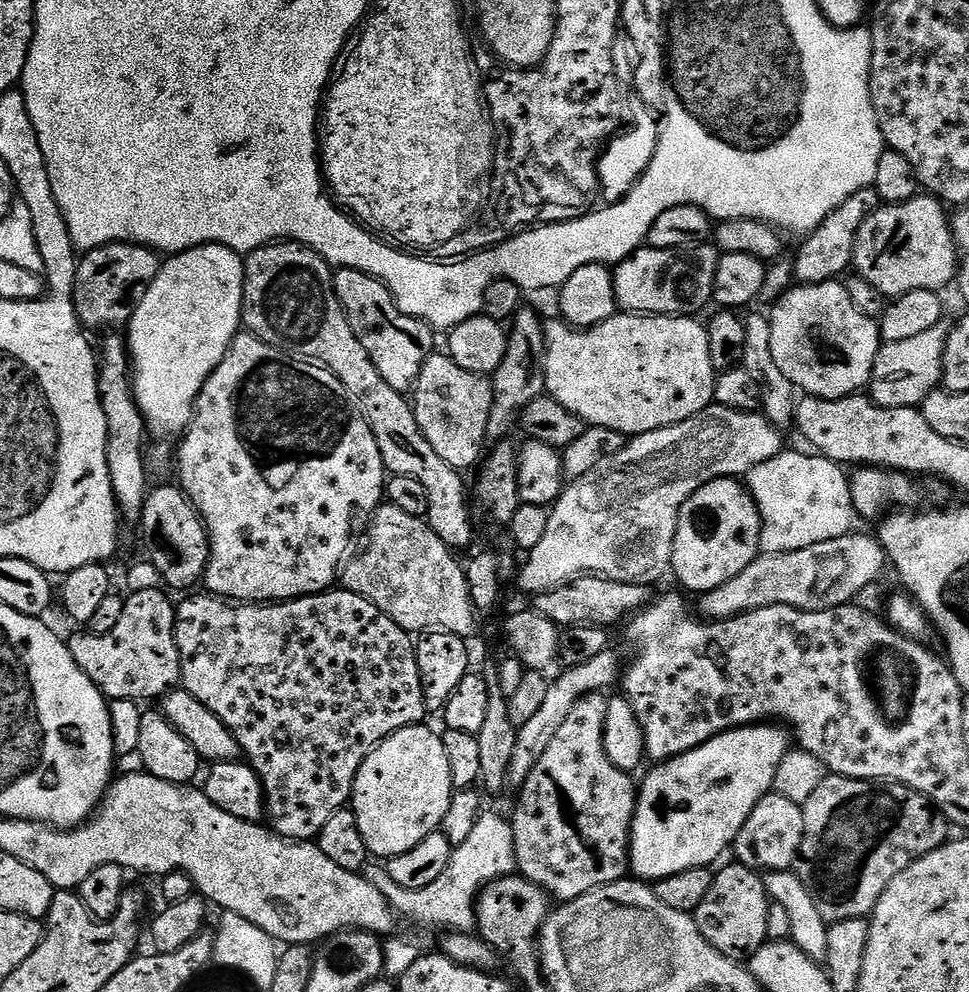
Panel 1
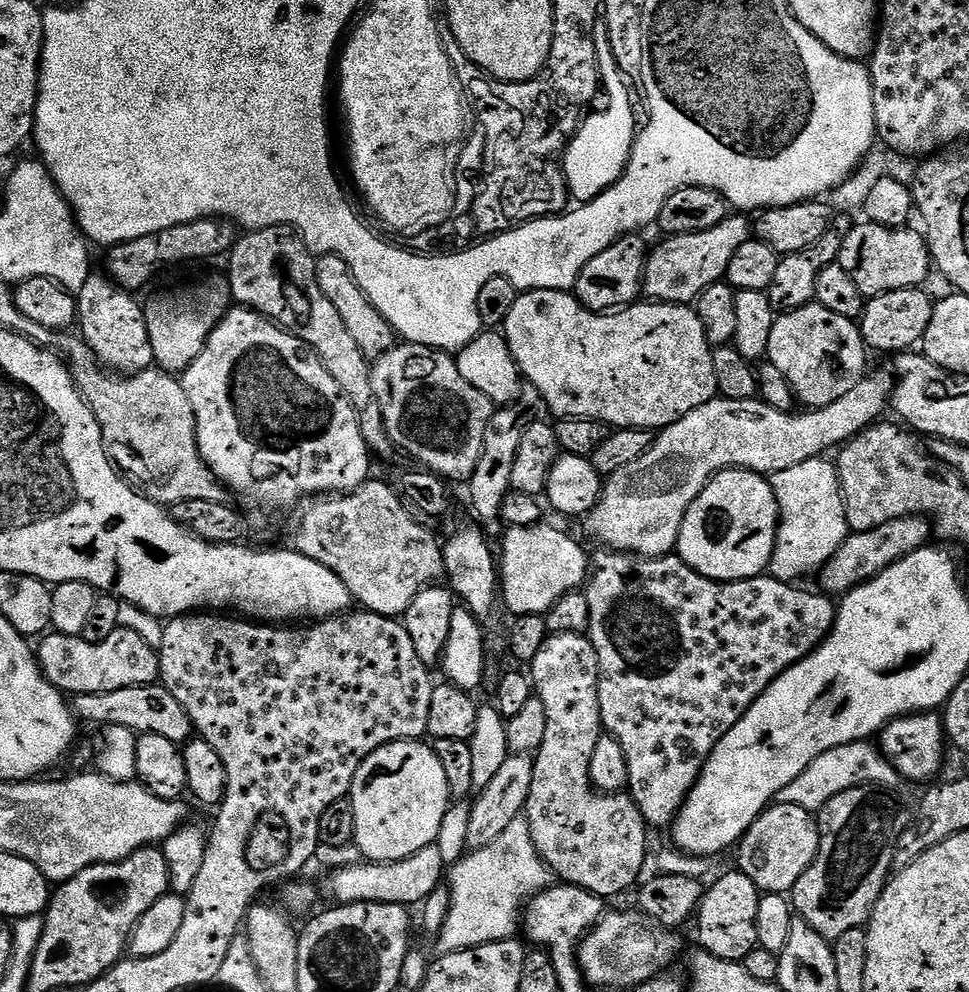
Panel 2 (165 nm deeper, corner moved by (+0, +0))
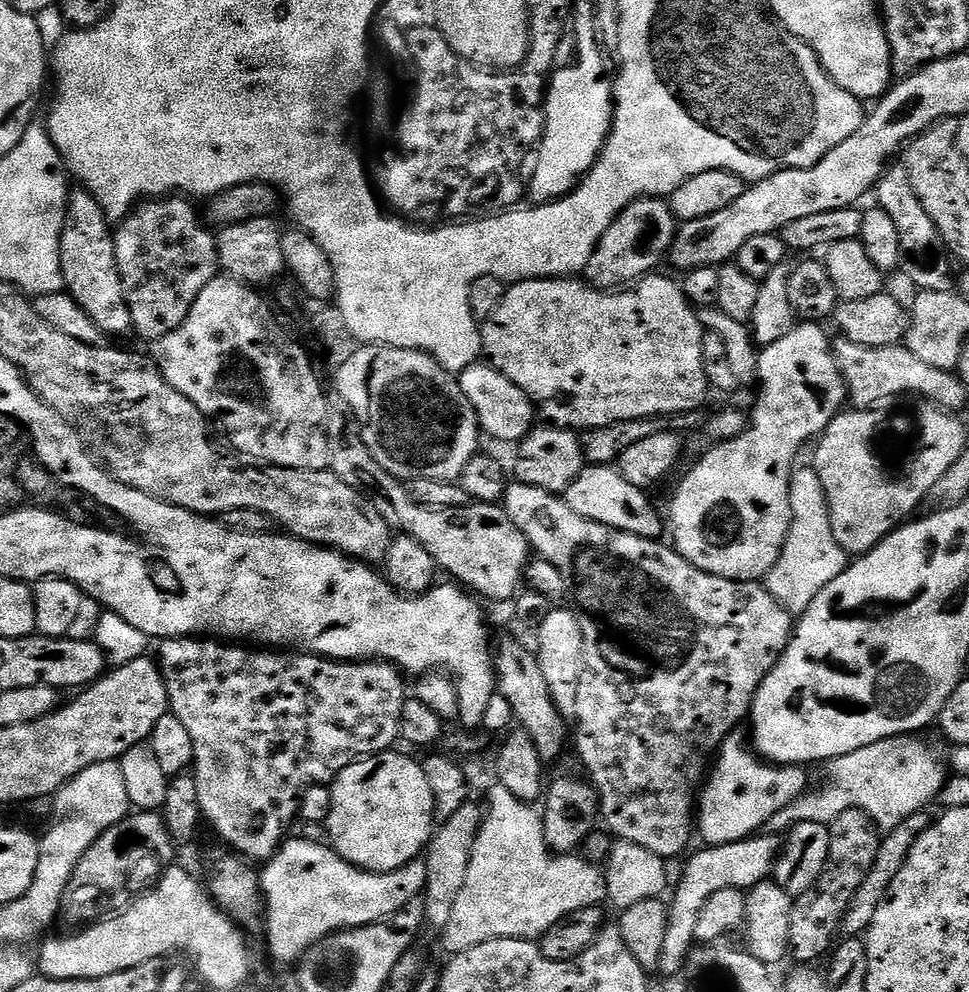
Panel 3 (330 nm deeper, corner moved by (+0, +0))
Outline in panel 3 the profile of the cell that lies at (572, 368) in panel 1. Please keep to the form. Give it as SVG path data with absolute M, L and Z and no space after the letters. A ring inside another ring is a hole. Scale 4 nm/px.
M649 274L642 280L636 281L634 286L623 290L601 290L593 288L591 284L580 278L553 278L550 280L520 280L505 291L502 302L490 318L483 321L480 328L480 346L487 363L497 368L514 386L518 386L532 400L538 409L539 415L545 421L551 422L557 428L569 430L583 430L610 426L614 422L627 420L647 420L653 416L673 416L679 412L694 412L701 406L700 403L710 393L710 385L706 378L702 346L706 329L700 325L697 309L688 303L684 296L684 289L679 283L667 280L661 274Z

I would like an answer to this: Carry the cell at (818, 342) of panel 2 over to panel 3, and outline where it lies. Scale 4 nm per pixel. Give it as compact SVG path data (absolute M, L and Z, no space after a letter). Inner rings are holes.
M800 322L792 329L786 338L778 338L778 342L763 345L759 353L760 370L758 373L758 389L760 388L760 397L756 400L756 405L750 412L750 423L745 427L739 436L733 440L719 441L688 473L684 476L684 481L676 488L676 493L672 496L672 505L666 512L666 520L672 523L672 540L676 551L681 552L690 563L698 566L698 570L706 570L715 576L730 578L731 580L754 580L763 581L768 575L769 570L778 562L782 554L782 546L786 542L786 534L790 530L792 515L790 514L790 478L794 471L794 465L797 463L796 455L804 448L804 443L815 441L821 432L828 429L828 423L835 416L839 416L846 404L846 389L844 387L844 375L840 372L840 365L836 363L836 354L833 341L828 341L828 336L823 332L821 325L816 322Z

